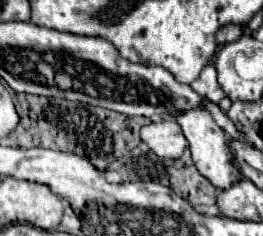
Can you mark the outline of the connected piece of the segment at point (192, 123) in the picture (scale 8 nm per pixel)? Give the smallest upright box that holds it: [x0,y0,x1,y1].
[174,108,240,188]

